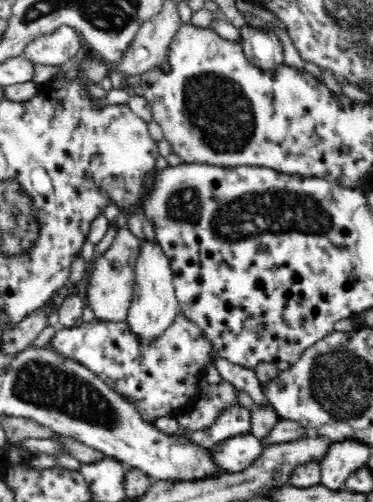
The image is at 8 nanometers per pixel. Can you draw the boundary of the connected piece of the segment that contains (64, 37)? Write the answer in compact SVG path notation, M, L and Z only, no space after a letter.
M62 25L53 33L39 36L36 40L33 40L21 56L33 65L39 63L40 65L68 66L75 55L80 52L82 45L84 45L84 42L75 29Z

